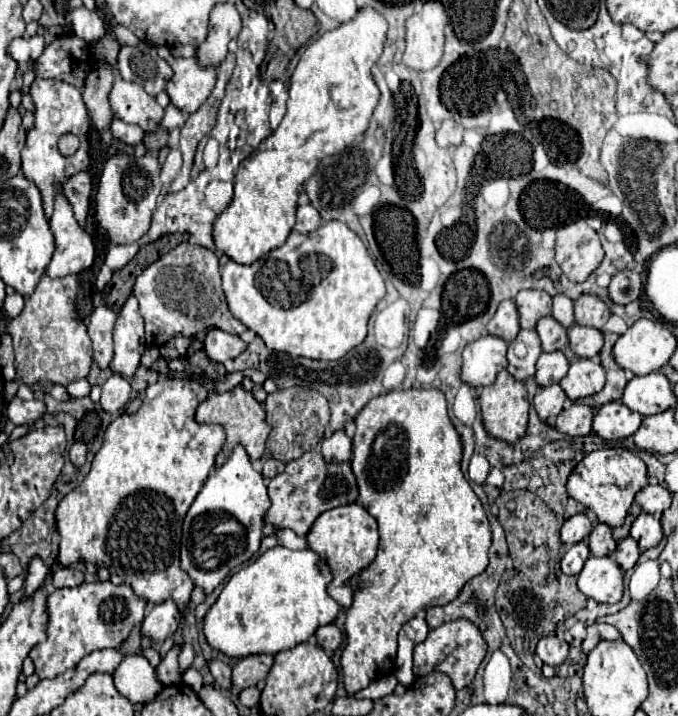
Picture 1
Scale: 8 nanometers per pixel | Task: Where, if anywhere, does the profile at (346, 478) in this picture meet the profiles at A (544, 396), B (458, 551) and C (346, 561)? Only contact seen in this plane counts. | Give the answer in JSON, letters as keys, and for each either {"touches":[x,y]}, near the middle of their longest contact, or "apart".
{"A":"apart","B":{"touches":[355,480]},"C":{"touches":[325,510]}}

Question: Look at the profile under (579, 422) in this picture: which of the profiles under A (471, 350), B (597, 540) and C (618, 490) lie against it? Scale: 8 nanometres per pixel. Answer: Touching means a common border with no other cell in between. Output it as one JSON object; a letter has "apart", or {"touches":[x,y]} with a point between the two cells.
{"A":"apart","B":"apart","C":"apart"}

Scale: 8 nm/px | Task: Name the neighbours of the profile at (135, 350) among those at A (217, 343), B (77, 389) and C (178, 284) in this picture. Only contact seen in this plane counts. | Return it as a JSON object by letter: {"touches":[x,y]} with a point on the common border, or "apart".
{"A":"apart","B":"apart","C":{"touches":[142,317]}}

